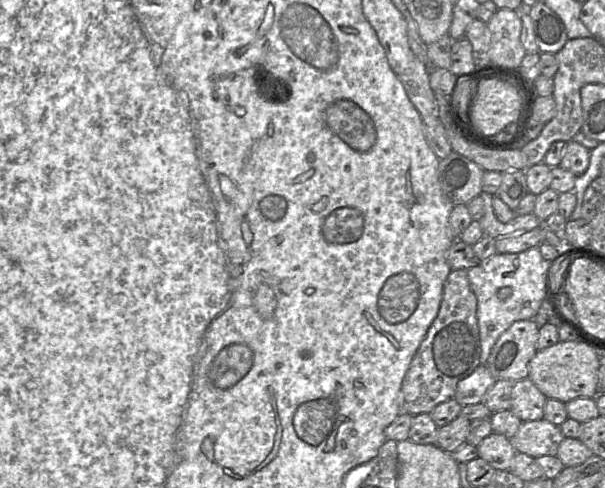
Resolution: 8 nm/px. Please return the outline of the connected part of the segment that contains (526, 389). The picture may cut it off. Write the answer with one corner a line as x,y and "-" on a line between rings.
529,378
514,382
510,410
521,422
544,419
546,401
547,398

